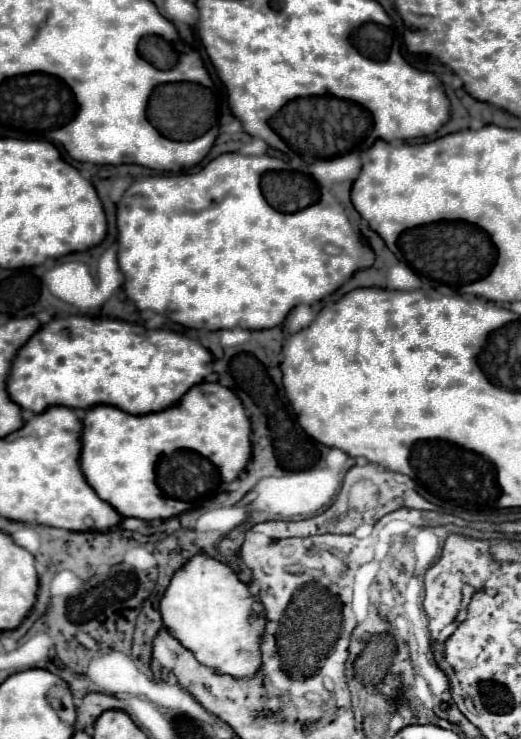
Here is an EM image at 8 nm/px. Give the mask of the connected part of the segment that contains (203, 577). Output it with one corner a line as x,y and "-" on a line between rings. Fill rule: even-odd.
202,552
194,554
180,570
174,572
162,600
160,600
160,616
166,630
186,648
190,650
202,666
212,668
216,674
228,674
232,678
252,678
262,668
262,634
266,626
264,606
250,588
244,584
238,574
224,562
206,556

